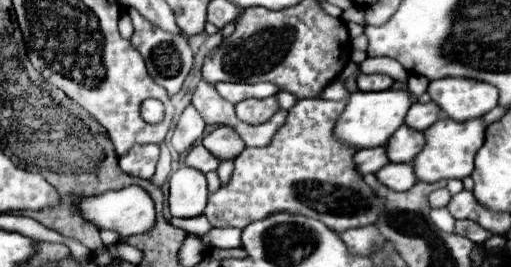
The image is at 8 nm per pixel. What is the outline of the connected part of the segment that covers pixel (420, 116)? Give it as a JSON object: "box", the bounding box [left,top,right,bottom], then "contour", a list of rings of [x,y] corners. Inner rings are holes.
{"box":[404,103,440,131],"contour":[[[414,103],[410,109],[408,109],[408,113],[406,113],[406,117],[404,117],[404,123],[408,125],[408,127],[412,127],[412,129],[416,129],[416,131],[426,131],[436,119],[438,119],[438,113],[440,113],[440,107],[436,105],[436,103],[426,103],[426,105],[422,105],[422,103]]]}

